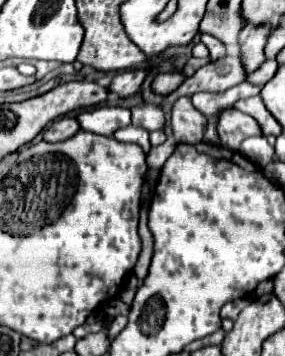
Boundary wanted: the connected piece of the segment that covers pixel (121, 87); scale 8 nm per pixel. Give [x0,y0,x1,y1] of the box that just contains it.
[108,70,146,98]

